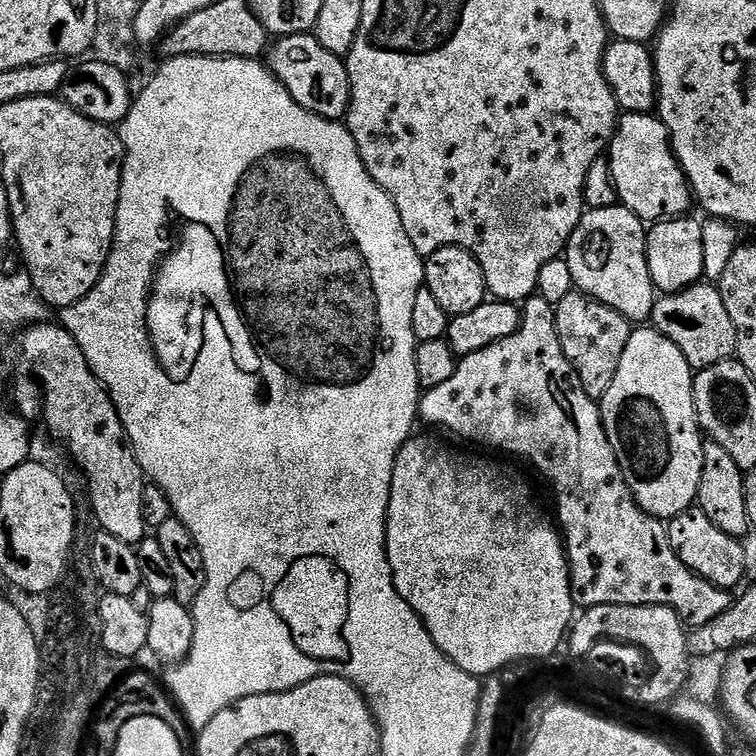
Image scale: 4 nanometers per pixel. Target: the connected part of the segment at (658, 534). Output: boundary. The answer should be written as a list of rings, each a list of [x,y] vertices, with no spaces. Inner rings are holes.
[[[533,294],[523,301],[521,311],[521,324],[518,330],[508,338],[502,338],[484,349],[478,350],[463,357],[457,363],[454,370],[454,378],[447,382],[442,382],[442,386],[434,386],[427,389],[420,398],[419,419],[428,424],[441,424],[448,432],[453,432],[456,436],[461,436],[464,440],[473,440],[476,444],[485,444],[488,448],[501,448],[504,452],[513,452],[516,456],[521,456],[524,460],[529,460],[546,479],[552,483],[552,492],[556,495],[556,516],[555,523],[558,525],[558,531],[563,539],[564,547],[568,554],[568,569],[572,579],[572,602],[573,605],[581,609],[593,608],[594,606],[606,606],[607,604],[617,604],[618,606],[646,606],[647,604],[657,604],[663,608],[673,608],[680,615],[689,629],[698,626],[706,626],[710,618],[718,618],[722,610],[726,610],[732,605],[734,599],[733,593],[727,588],[719,588],[710,582],[706,582],[702,577],[695,576],[691,570],[674,554],[674,546],[670,546],[670,538],[665,521],[657,520],[656,517],[646,514],[636,504],[632,497],[632,491],[626,486],[622,466],[618,466],[618,458],[614,454],[614,446],[610,446],[608,435],[604,429],[604,420],[600,416],[600,405],[597,401],[589,398],[582,391],[582,382],[578,382],[578,374],[574,366],[566,358],[562,350],[562,342],[558,342],[558,330],[556,329],[556,309],[550,302],[546,302],[538,294]]]

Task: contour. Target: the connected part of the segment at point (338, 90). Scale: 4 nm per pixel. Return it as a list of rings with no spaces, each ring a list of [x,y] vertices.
[[[315,35],[279,37],[266,53],[266,67],[277,82],[286,86],[290,98],[294,98],[298,106],[327,120],[343,121],[347,117],[350,102],[348,65],[341,57],[330,54],[326,46],[316,41]]]

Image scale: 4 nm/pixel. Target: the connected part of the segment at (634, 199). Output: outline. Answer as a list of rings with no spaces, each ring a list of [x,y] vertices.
[[[624,112],[619,117],[612,143],[608,146],[606,159],[612,171],[612,181],[616,187],[619,203],[630,209],[639,220],[655,222],[672,220],[675,216],[689,215],[688,207],[694,204],[692,187],[688,185],[682,166],[672,153],[672,145],[666,126],[655,115],[647,112]]]

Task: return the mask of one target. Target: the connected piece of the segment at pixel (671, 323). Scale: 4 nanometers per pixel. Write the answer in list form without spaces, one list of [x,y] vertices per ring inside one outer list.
[[[701,282],[681,292],[661,295],[652,311],[650,324],[682,350],[686,362],[694,370],[709,368],[736,355],[734,322],[730,322],[730,314],[726,314],[722,294],[715,283]]]

